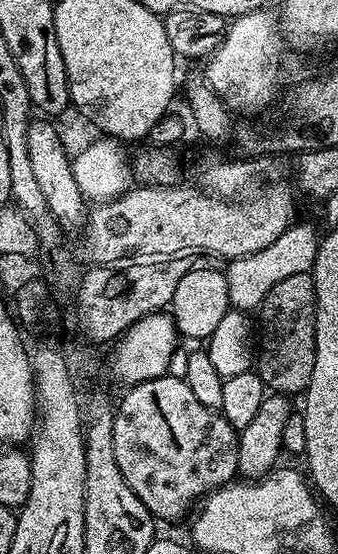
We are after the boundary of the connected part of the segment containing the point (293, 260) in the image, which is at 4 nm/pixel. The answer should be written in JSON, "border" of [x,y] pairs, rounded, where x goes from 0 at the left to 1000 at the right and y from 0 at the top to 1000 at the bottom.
{"border":[[[893,395],[864,404],[793,446],[683,469],[663,489],[683,556],[713,561],[760,560],[793,525],[828,505],[864,495],[917,493],[929,484],[944,440],[947,419],[941,421],[938,410],[923,401]]]}

